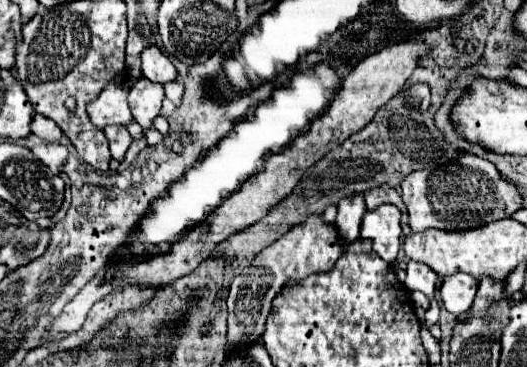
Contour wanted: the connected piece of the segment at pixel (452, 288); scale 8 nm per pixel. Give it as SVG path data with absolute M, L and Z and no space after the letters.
M456 272L454 276L448 276L442 282L442 288L440 288L442 304L454 316L462 314L472 306L476 290L478 290L478 280L462 272Z

